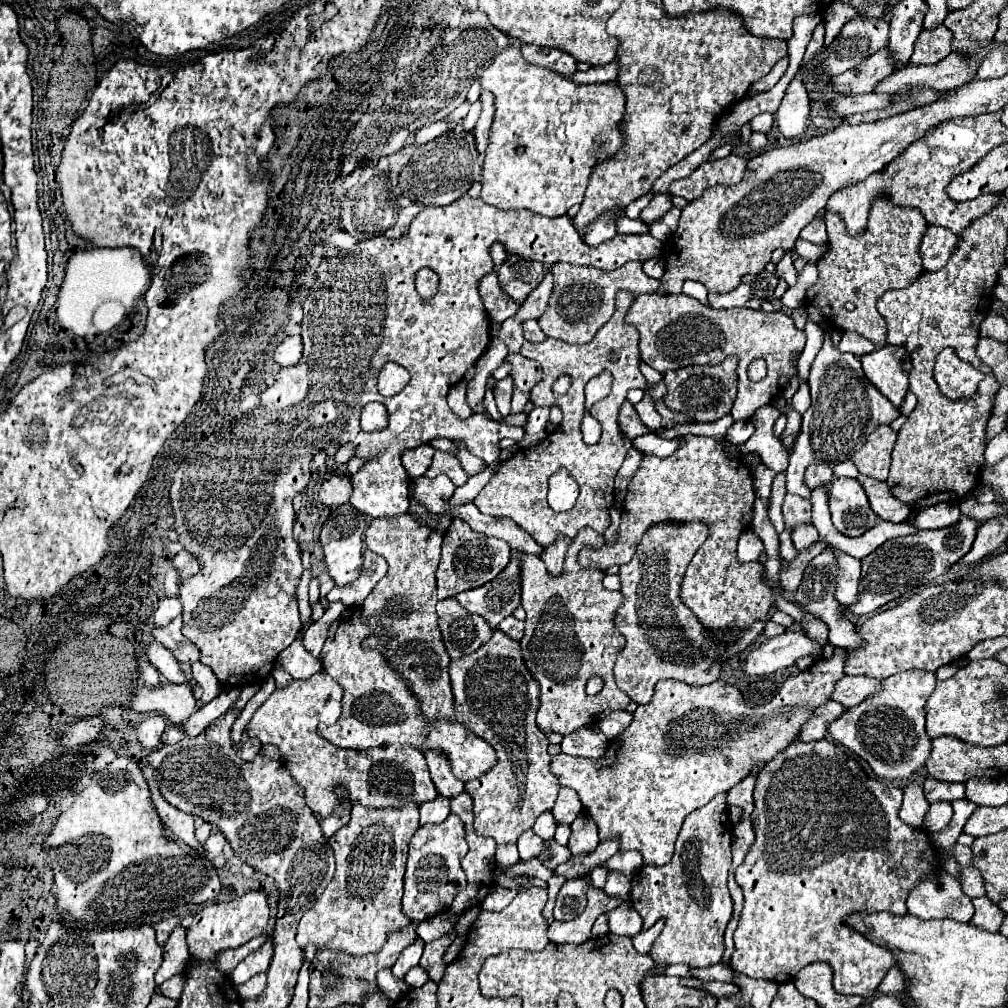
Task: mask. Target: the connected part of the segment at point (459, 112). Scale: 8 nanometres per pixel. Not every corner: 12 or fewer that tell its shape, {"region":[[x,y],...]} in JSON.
{"region":[[465,101],[445,118],[453,132],[457,121],[465,117],[470,104]]}

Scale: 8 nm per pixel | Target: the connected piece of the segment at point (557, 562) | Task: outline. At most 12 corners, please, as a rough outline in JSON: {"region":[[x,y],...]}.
{"region":[[560,536],[540,558],[552,576],[560,574],[572,540]]}

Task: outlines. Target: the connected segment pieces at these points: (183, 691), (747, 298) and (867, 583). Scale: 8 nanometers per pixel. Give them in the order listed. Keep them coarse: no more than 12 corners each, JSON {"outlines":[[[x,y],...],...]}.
{"outlines":[[[188,684],[140,688],[130,706],[164,712],[184,734],[200,700]],[[746,274],[728,294],[708,294],[712,308],[760,308],[778,278]],[[978,522],[886,540],[862,560],[872,614],[930,584],[972,548]]]}

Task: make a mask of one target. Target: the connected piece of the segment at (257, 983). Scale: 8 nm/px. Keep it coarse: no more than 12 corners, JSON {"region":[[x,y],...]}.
{"region":[[256,974],[238,986],[240,998],[258,998],[266,986],[266,974]]}

